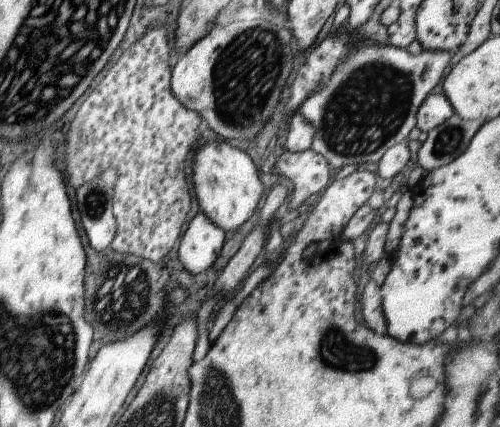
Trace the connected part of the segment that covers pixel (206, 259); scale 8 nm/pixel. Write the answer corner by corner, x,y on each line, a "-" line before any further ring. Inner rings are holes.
195,210
179,247
182,265
192,273
201,274
218,259
227,239
228,233
223,227
214,223
204,212

